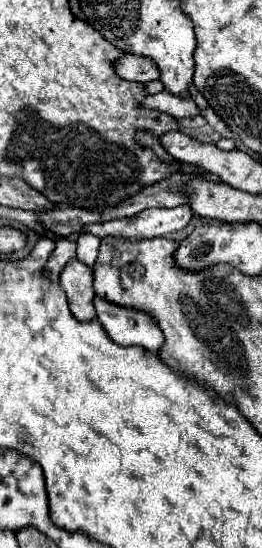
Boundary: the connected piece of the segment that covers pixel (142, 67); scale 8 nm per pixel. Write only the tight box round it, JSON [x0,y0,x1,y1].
[114,55,160,83]

